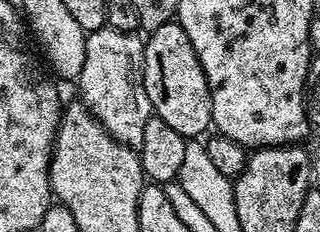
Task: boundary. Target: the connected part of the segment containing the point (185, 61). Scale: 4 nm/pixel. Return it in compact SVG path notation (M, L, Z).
M170 22L148 33L144 46L143 86L153 107L153 115L163 118L167 126L183 137L204 137L213 122L211 92L203 66L195 54L195 46L191 46L191 38L187 38L181 24Z

